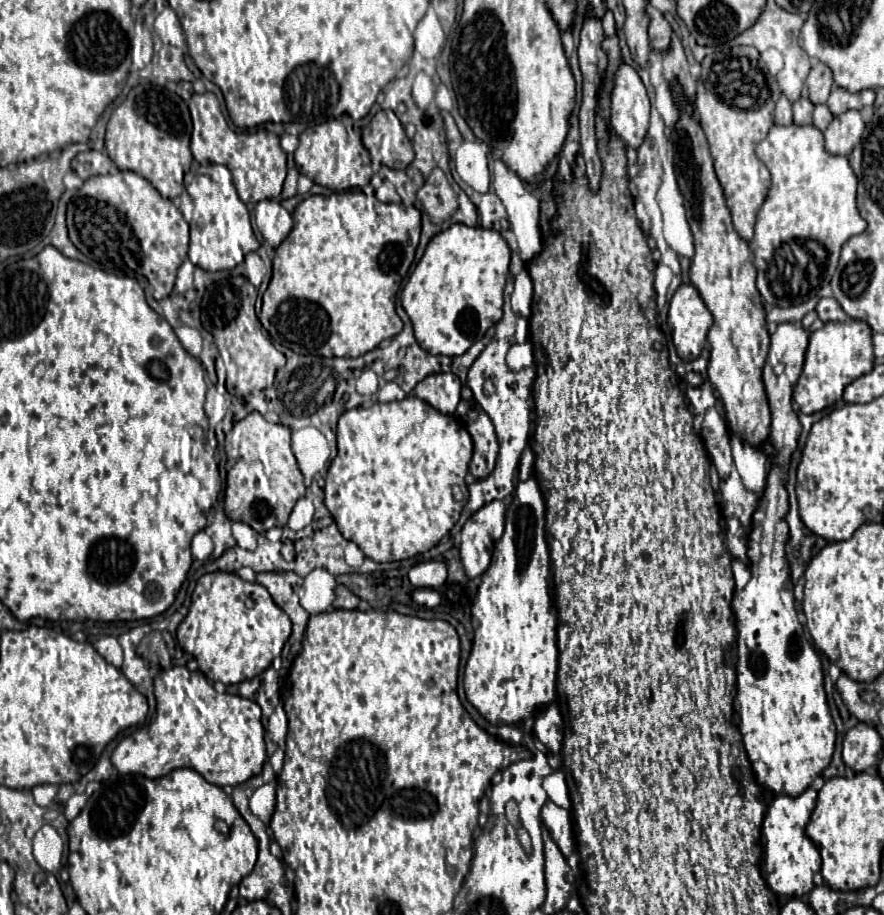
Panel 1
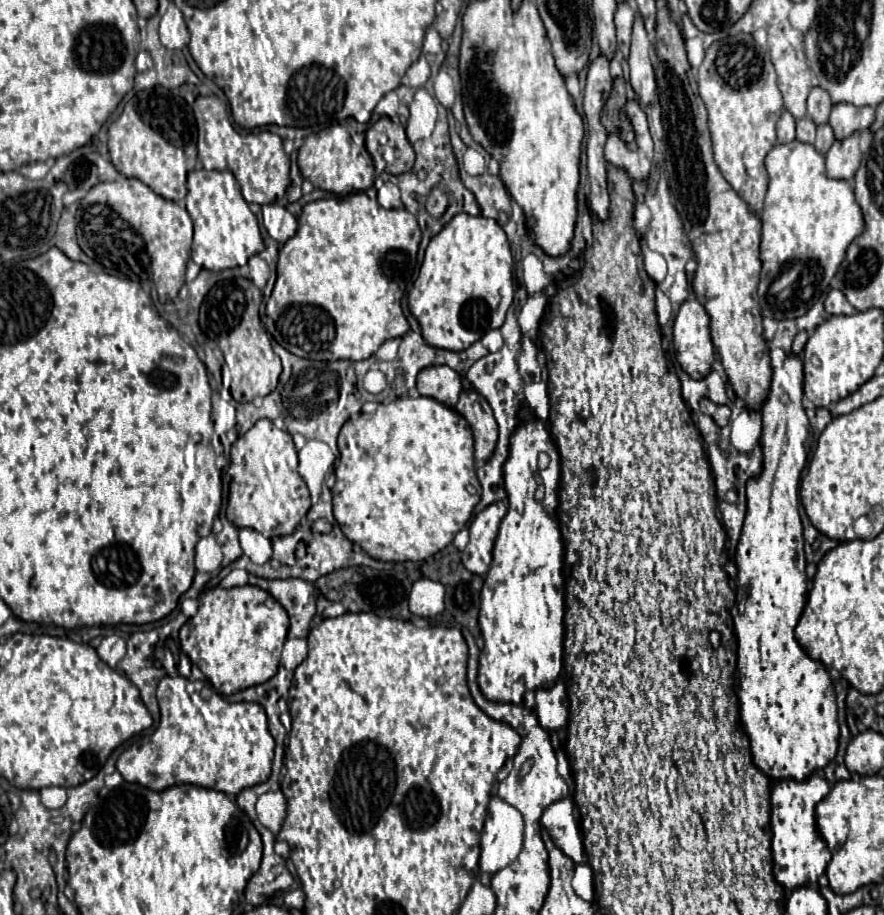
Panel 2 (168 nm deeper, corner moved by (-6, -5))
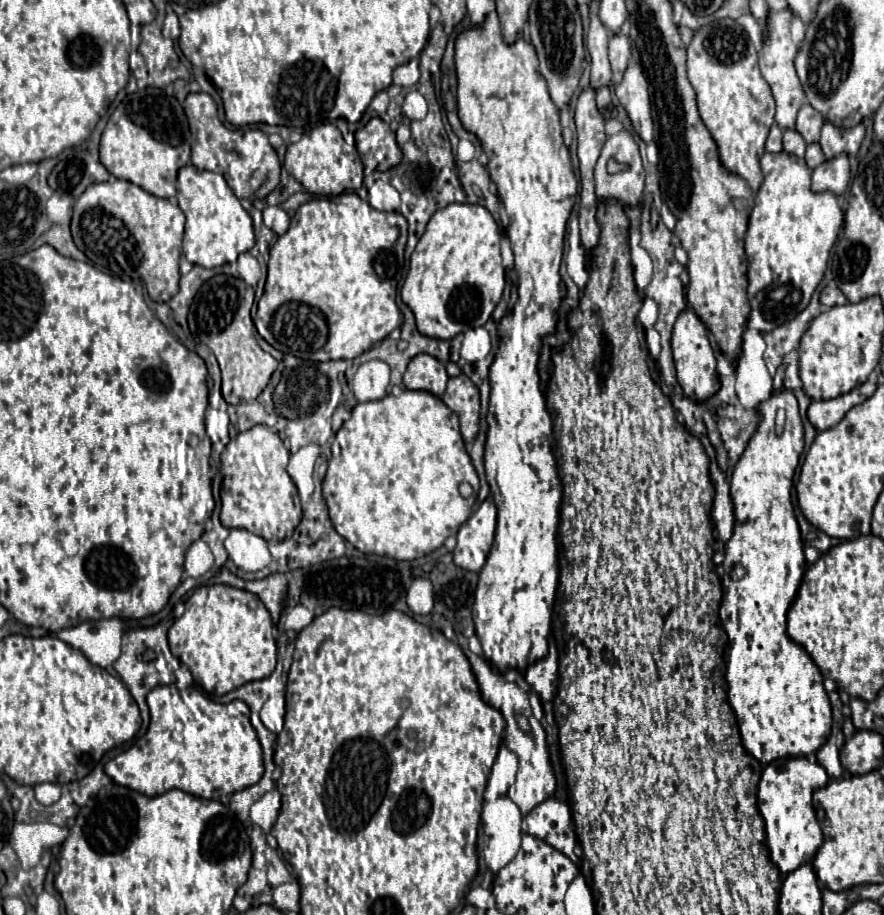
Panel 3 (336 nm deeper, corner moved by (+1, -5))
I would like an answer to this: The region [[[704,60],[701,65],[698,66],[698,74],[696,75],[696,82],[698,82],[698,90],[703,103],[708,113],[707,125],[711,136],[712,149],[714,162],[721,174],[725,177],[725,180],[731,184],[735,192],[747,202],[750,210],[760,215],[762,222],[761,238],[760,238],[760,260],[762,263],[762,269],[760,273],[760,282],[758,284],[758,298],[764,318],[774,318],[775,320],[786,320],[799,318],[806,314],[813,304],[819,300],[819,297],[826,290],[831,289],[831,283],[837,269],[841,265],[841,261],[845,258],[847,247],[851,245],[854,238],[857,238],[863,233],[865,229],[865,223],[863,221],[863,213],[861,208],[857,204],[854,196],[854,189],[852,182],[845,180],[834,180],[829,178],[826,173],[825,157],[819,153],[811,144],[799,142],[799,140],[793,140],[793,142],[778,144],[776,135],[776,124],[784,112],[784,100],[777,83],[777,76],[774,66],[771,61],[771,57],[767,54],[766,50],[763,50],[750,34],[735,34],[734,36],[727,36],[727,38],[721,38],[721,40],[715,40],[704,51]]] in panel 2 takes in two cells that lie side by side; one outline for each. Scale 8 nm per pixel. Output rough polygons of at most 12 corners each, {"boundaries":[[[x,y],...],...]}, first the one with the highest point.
{"boundaries":[[[751,33],[695,75],[714,162],[759,214],[784,112]],[[796,139],[764,163],[759,304],[813,307],[865,229],[852,182]]]}

